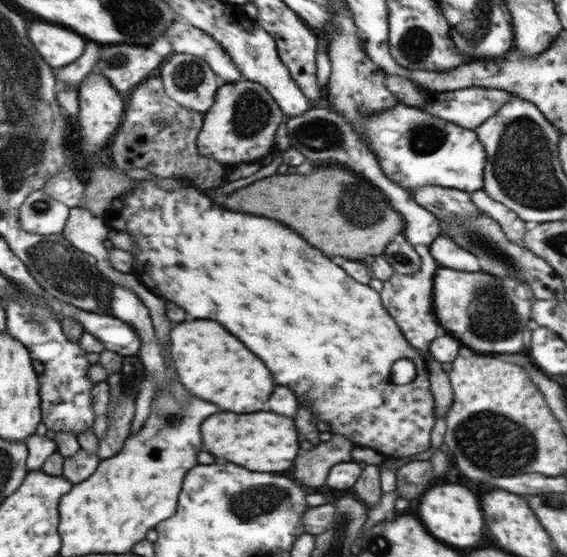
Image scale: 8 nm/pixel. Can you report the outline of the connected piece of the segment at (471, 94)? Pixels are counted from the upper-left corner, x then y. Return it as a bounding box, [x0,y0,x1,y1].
[419,86,512,130]

